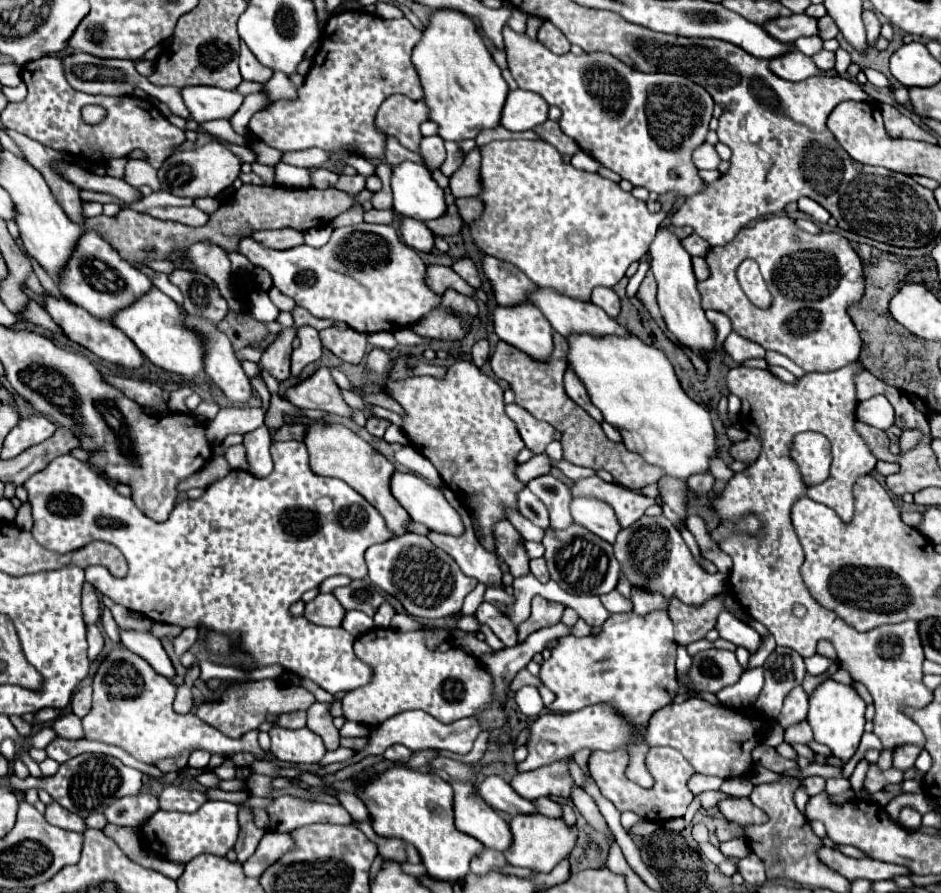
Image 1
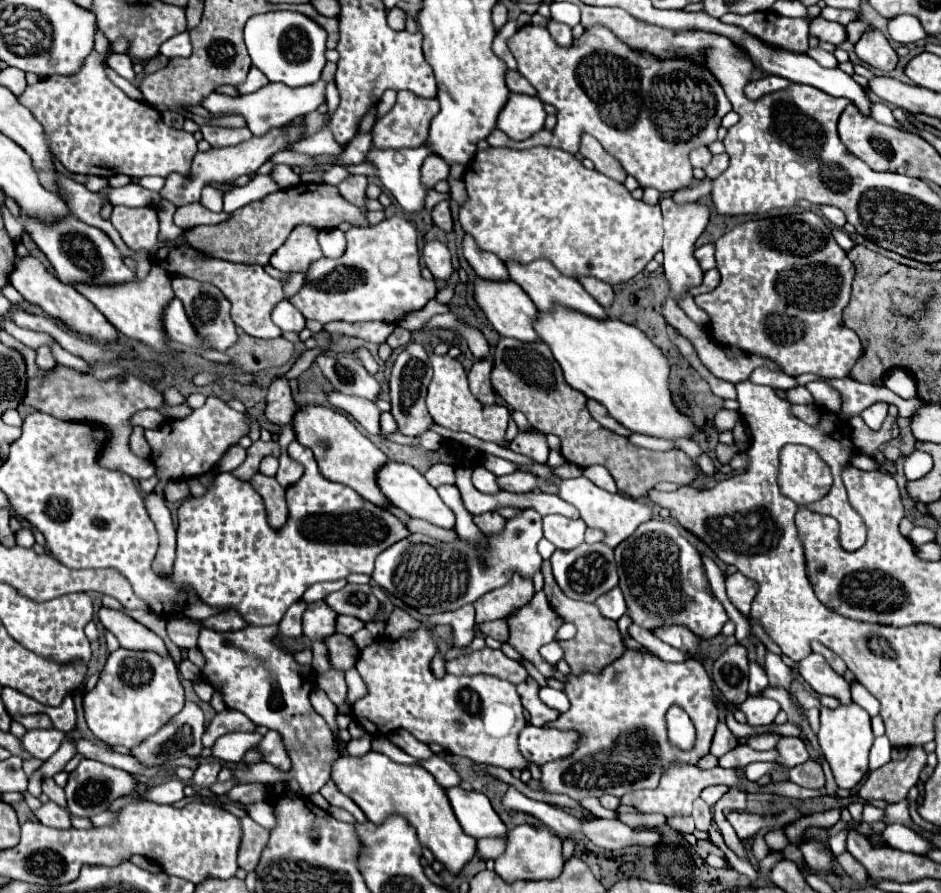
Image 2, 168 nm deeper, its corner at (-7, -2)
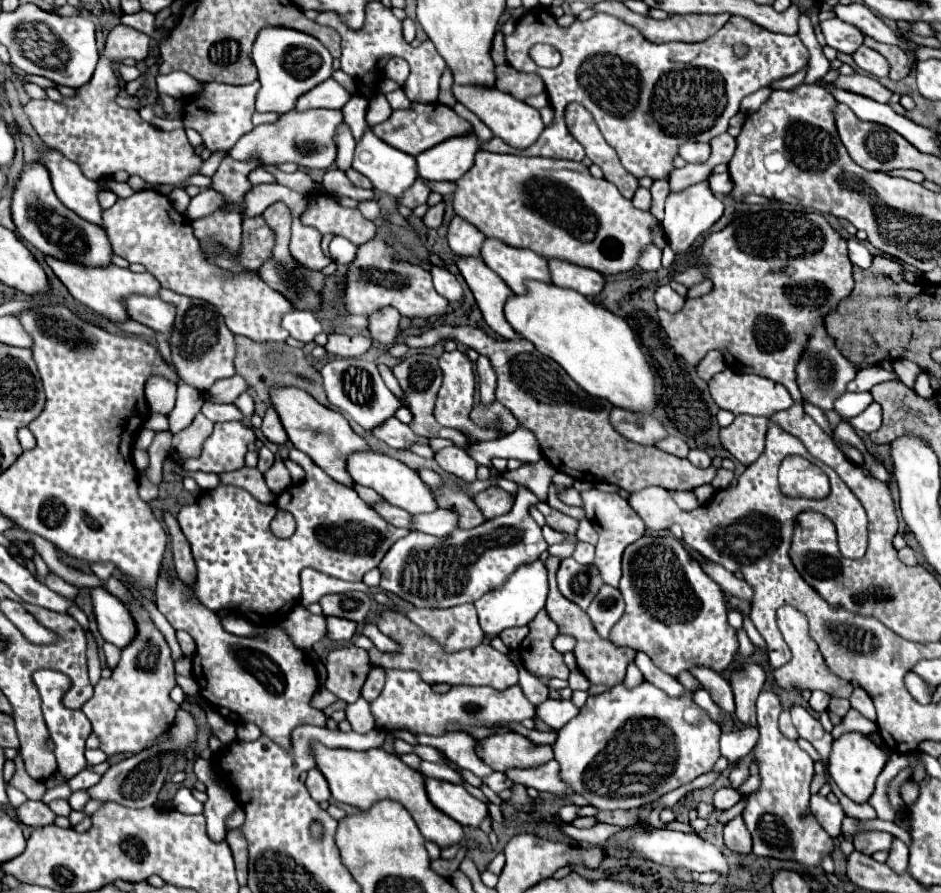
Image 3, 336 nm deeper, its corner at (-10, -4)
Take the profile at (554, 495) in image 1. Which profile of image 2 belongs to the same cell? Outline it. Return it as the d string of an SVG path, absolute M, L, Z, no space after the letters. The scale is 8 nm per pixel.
M545 515L543 517L543 535L563 551L569 551L583 543L585 521L569 519L563 515Z

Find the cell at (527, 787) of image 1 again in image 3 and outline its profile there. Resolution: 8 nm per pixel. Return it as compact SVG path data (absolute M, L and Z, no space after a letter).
M644 681L634 689L626 689L620 683L608 693L588 697L578 717L558 731L554 759L560 763L560 777L598 809L636 809L650 805L668 791L674 791L698 775L708 773L720 757L716 743L722 731L692 701L692 695L694 693L688 691L688 695L672 699L658 687Z

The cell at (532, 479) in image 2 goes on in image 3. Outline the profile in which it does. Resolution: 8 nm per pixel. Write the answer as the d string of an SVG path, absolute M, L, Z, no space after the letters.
M488 487L486 491L476 493L472 497L472 501L476 503L476 507L480 509L480 513L484 515L486 521L508 513L512 507L512 499L508 499L508 493L500 487Z

